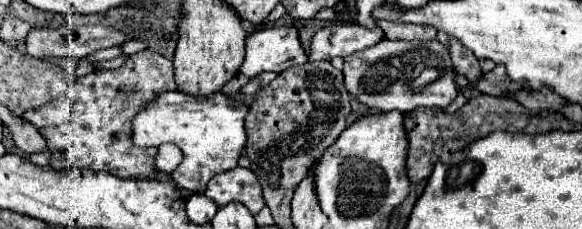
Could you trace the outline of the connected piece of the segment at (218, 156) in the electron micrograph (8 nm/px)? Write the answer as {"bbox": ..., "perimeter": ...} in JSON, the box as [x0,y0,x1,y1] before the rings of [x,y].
{"bbox":[132,90,248,192],"perimeter":[[[174,90],[156,96],[152,102],[146,104],[144,110],[140,110],[132,118],[132,142],[140,148],[160,146],[164,142],[176,144],[182,150],[184,160],[172,172],[172,180],[182,190],[204,192],[206,182],[212,176],[238,166],[240,152],[246,144],[246,112],[248,106],[244,102],[240,102],[238,98],[228,98],[222,92],[204,98],[194,98]]]}

